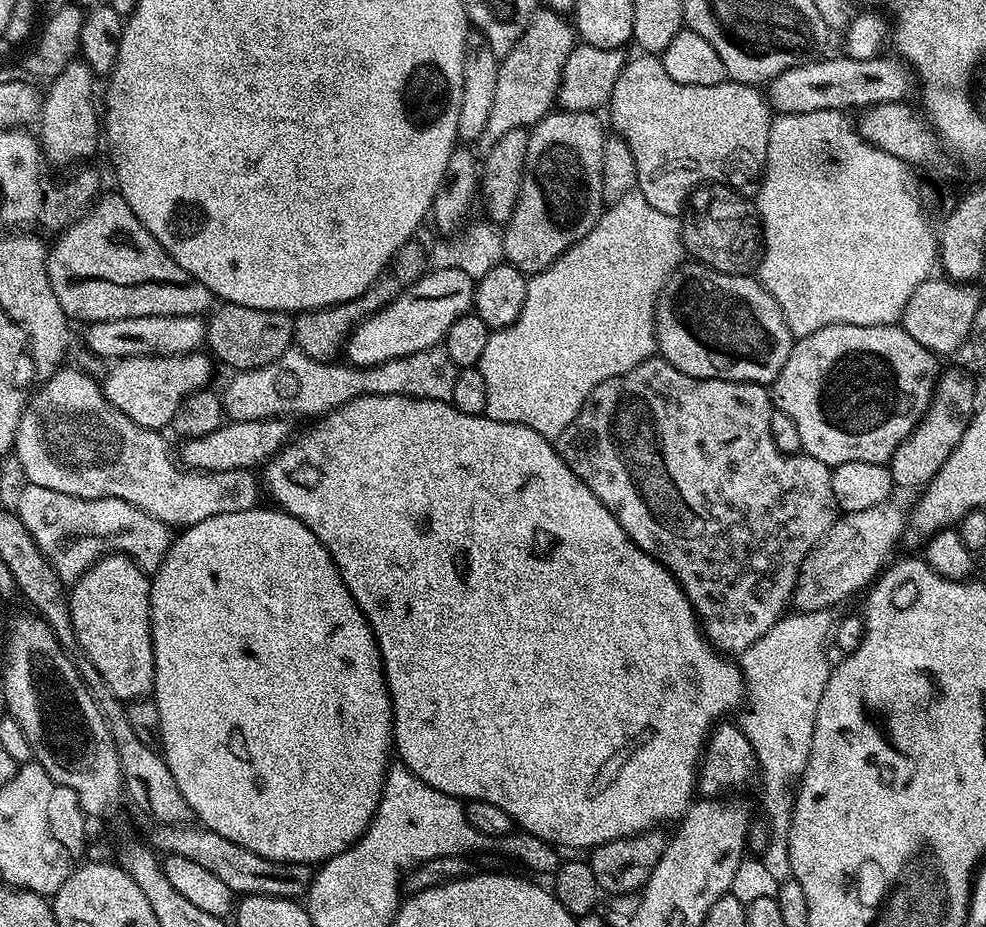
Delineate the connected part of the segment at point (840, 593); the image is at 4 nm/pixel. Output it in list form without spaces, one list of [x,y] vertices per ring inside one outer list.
[[[885,502],[878,506],[870,506],[870,510],[858,510],[857,512],[843,513],[834,523],[824,539],[809,552],[800,568],[800,578],[796,582],[796,588],[792,592],[791,607],[797,612],[813,612],[823,608],[835,609],[836,604],[843,602],[847,596],[855,592],[863,593],[880,575],[882,569],[889,563],[892,551],[896,543],[906,536],[906,512],[893,502]]]

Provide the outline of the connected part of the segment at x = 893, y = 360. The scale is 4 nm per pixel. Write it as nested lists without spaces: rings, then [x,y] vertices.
[[[899,323],[879,324],[878,326],[854,326],[853,324],[831,324],[822,330],[814,330],[814,334],[799,337],[793,343],[790,354],[786,358],[786,366],[778,374],[778,378],[770,385],[770,395],[774,401],[775,411],[786,414],[786,418],[794,421],[798,426],[798,434],[802,438],[802,449],[807,455],[818,458],[818,462],[829,466],[845,464],[846,462],[874,462],[887,465],[891,461],[894,450],[898,450],[906,437],[916,428],[916,423],[924,417],[925,410],[936,391],[936,382],[942,371],[941,365],[936,365],[937,353],[926,350],[919,342],[914,342],[910,334],[900,327]]]

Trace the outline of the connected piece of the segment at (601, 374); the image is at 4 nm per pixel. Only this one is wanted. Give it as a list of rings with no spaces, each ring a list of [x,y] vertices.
[[[638,190],[626,194],[616,204],[605,207],[601,212],[598,222],[570,250],[566,250],[557,258],[546,270],[535,273],[529,279],[526,290],[526,302],[522,302],[522,314],[510,326],[497,328],[489,331],[486,350],[482,353],[482,358],[478,365],[482,378],[486,378],[486,410],[485,416],[498,422],[510,422],[511,424],[521,424],[538,434],[549,438],[555,438],[578,418],[578,410],[590,398],[590,394],[606,378],[614,378],[618,374],[626,374],[626,370],[634,370],[642,362],[653,359],[657,351],[656,346],[656,303],[660,300],[660,292],[666,286],[666,282],[675,274],[676,269],[682,263],[682,224],[679,219],[673,218],[670,214],[656,212],[650,202]]]

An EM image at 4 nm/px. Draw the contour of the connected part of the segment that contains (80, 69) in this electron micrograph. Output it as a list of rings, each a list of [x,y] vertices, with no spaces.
[[[76,58],[64,70],[50,80],[48,92],[43,93],[38,113],[38,139],[44,159],[52,164],[76,164],[79,160],[88,160],[102,144],[102,120],[98,115],[98,104],[92,101],[92,80],[94,74],[89,71],[83,59]]]

